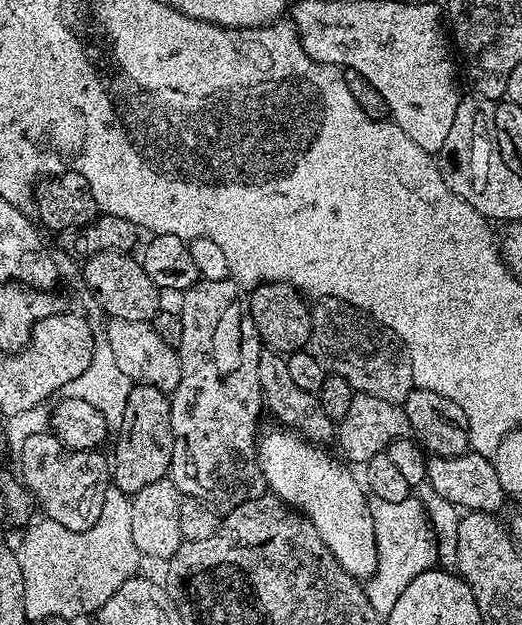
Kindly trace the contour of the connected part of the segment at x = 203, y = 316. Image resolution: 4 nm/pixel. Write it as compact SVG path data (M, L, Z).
M199 280L195 285L185 289L179 298L180 306L178 312L182 319L182 343L179 347L180 355L180 378L176 392L171 394L172 410L170 419L172 420L172 430L174 431L174 455L172 456L172 468L170 470L170 480L176 484L181 494L189 497L196 497L199 501L205 501L208 505L220 511L227 511L241 505L250 497L263 497L266 493L264 476L260 474L260 462L258 460L258 432L256 428L260 425L260 412L265 412L264 392L258 379L258 361L262 342L258 335L258 327L254 327L254 319L250 315L248 298L245 290L237 285L235 280L227 281L206 281Z

